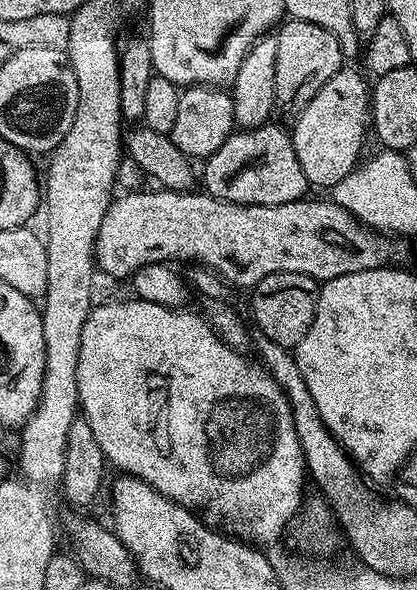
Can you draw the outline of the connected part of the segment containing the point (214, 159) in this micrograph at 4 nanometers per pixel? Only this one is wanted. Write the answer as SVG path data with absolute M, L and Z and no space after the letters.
M277 122L265 123L262 127L235 130L204 161L206 167L200 171L200 183L203 183L205 194L214 199L223 199L229 203L243 203L244 205L284 205L294 203L307 194L308 184L304 173L300 169L300 161L294 156L294 146L290 140L291 132L277 127Z

